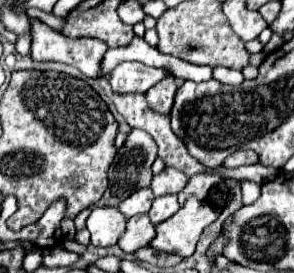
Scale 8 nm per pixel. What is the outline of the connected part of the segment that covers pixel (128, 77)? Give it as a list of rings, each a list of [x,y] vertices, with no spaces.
[[[121,62],[109,74],[109,82],[115,92],[135,94],[135,92],[147,92],[165,76],[167,72],[161,68],[151,68],[141,62]]]

